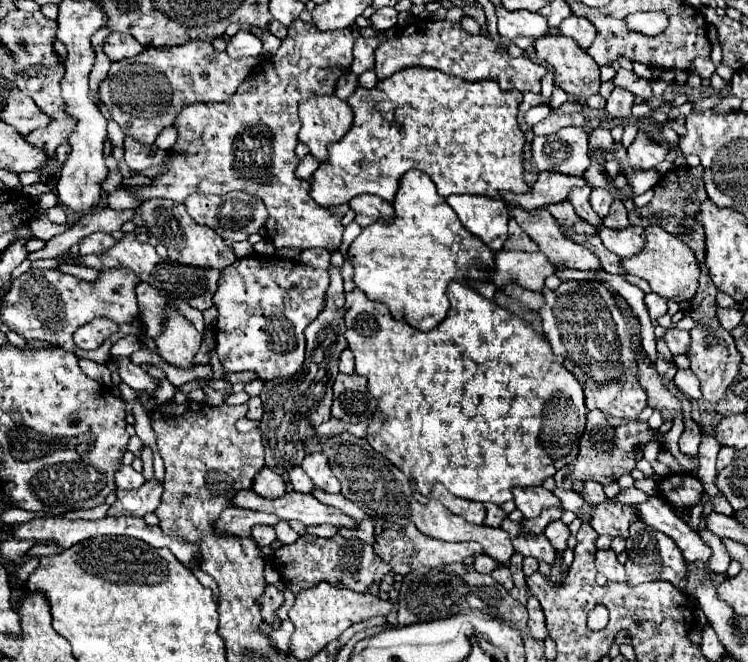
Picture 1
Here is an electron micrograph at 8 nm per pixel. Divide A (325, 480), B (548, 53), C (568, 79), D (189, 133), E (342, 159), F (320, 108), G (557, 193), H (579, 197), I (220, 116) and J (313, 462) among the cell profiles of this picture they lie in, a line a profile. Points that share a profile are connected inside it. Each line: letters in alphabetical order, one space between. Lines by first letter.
A J
B C
D I
E
F
G
H

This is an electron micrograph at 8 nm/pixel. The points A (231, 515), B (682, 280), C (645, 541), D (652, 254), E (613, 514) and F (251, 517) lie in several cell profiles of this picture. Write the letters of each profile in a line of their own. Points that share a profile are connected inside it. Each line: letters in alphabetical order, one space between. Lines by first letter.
A F
B D
C
E

